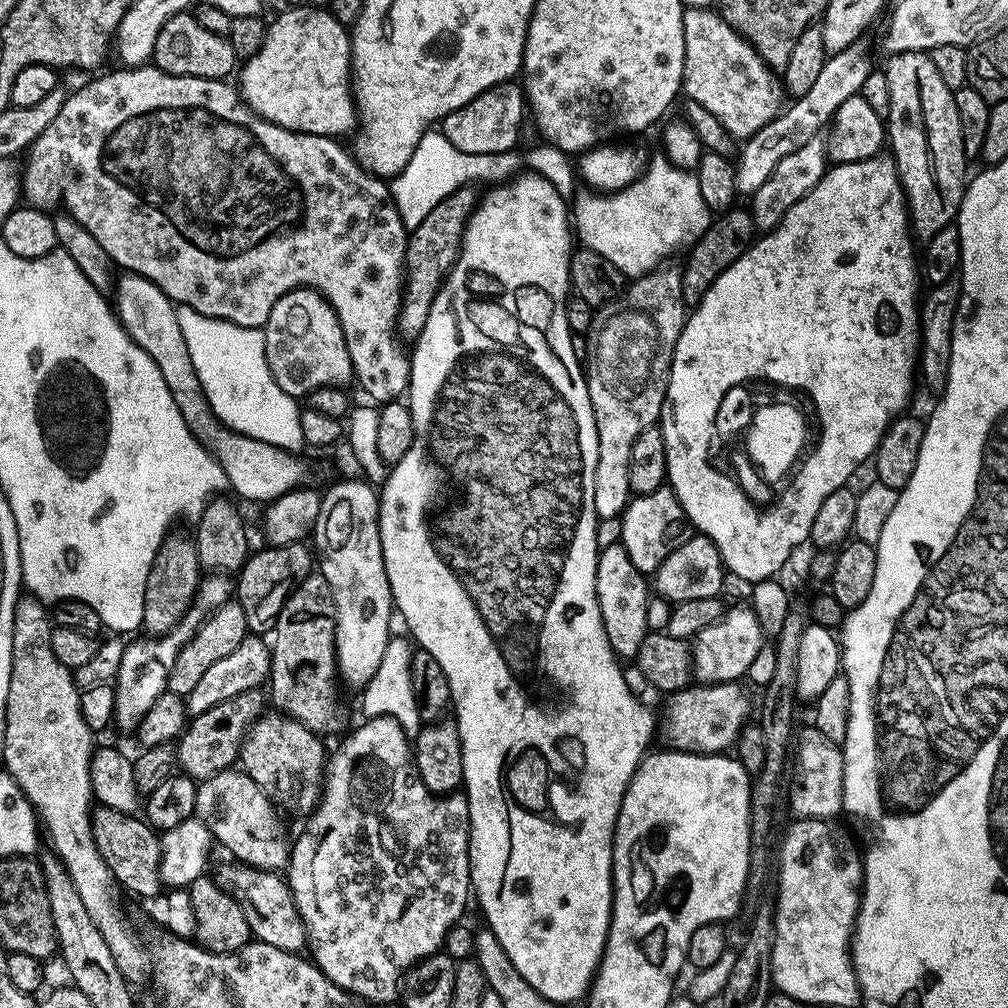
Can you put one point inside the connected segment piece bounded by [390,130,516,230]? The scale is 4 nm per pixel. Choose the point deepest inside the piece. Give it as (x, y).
(438, 171)

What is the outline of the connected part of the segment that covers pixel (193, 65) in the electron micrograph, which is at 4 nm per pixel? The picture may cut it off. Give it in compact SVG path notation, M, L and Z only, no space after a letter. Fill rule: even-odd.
M187 11L170 17L162 26L151 59L155 67L171 76L189 76L207 80L224 80L232 71L233 75L238 68L238 57L227 35L211 32Z

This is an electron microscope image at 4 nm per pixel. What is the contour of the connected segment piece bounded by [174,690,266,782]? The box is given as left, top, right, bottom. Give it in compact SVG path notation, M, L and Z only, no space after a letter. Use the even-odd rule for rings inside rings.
M263 691L243 692L233 700L214 704L210 710L191 717L190 723L178 737L174 748L174 760L187 779L208 780L214 774L223 772L237 763L240 755L240 741L253 719L265 711L266 696ZM180 744L180 745L179 745Z

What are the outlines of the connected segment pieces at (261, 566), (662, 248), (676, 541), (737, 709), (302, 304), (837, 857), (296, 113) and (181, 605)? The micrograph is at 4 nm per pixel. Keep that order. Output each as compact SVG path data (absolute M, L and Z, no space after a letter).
M307 543L277 544L264 546L261 552L253 551L238 572L234 584L234 596L248 615L248 627L252 630L264 628L280 615L288 596L308 577L314 568L314 556L308 553Z
M657 154L649 164L637 175L632 183L624 188L601 194L596 190L586 190L576 196L574 204L574 228L584 239L583 247L590 252L596 252L615 266L617 273L625 272L628 276L643 278L661 267L683 244L691 245L697 237L708 229L710 211L702 198L697 177L691 171L681 170L663 154Z
M661 490L651 496L636 496L629 499L628 507L622 513L624 525L620 528L619 539L628 551L628 557L639 572L655 573L663 564L669 551L683 544L690 532L688 517L684 515L684 507L675 495Z
M739 683L714 684L705 687L704 692L681 690L673 692L664 704L664 721L659 722L660 732L669 744L669 749L677 753L720 754L731 749L736 735L745 723L744 692Z
M296 288L278 298L262 331L266 362L272 377L287 396L304 398L319 388L353 383L352 358L348 353L344 328L328 297L321 296L316 289Z
M797 819L796 824L792 824L788 828L788 833L784 836L784 841L780 844L780 893L774 896L775 901L775 924L776 937L773 942L772 958L770 963L770 973L772 972L772 980L777 984L779 991L783 995L800 1001L801 1005L820 1006L824 1000L848 1000L848 984L852 984L853 976L848 976L848 968L852 965L852 957L844 960L844 936L852 938L852 931L848 928L848 920L856 923L856 915L852 912L852 904L860 906L861 896L852 896L852 884L856 884L857 878L862 876L862 856L858 851L852 849L852 844L835 828L835 823L828 820L806 820Z
M292 8L267 25L260 48L247 57L239 69L238 92L248 103L245 104L247 111L269 124L277 124L292 132L336 138L339 132L354 124L354 104L350 99L350 36L345 25L339 24L331 12L320 8Z
M169 531L160 543L146 582L143 627L152 632L170 631L183 618L184 611L193 607L196 590L202 584L202 569L195 539L189 533L187 536L184 532L176 531Z

